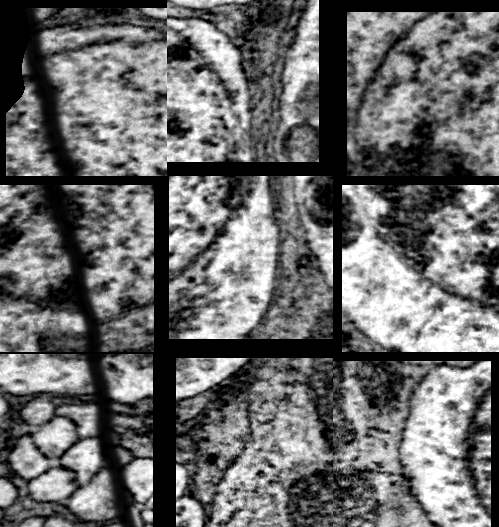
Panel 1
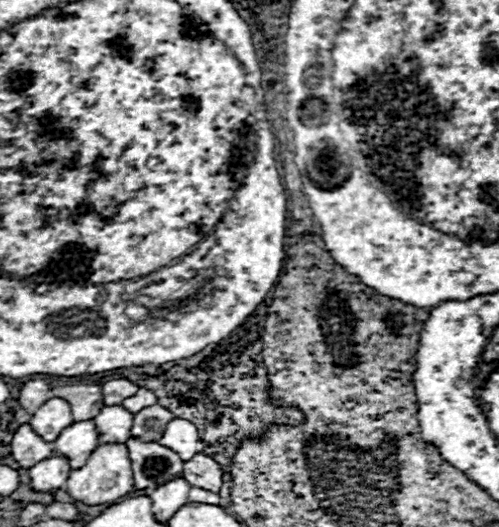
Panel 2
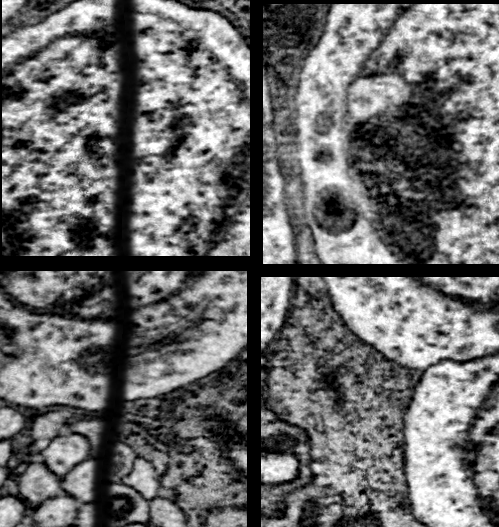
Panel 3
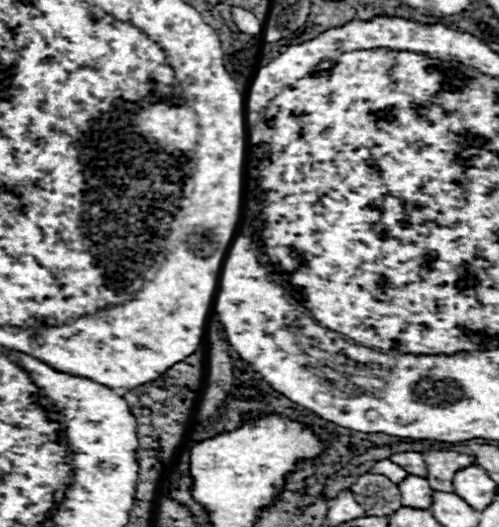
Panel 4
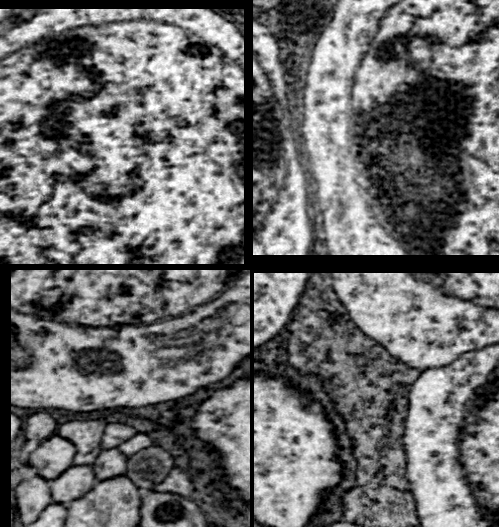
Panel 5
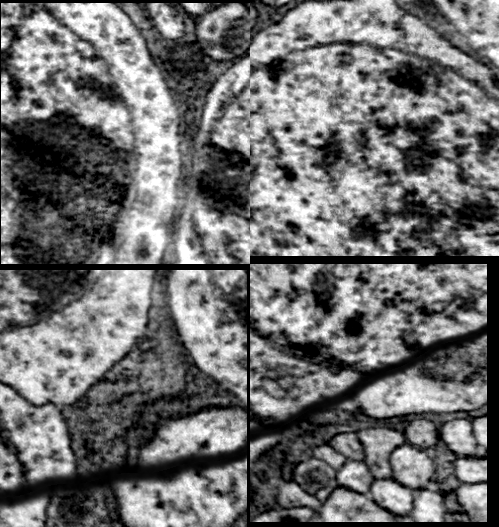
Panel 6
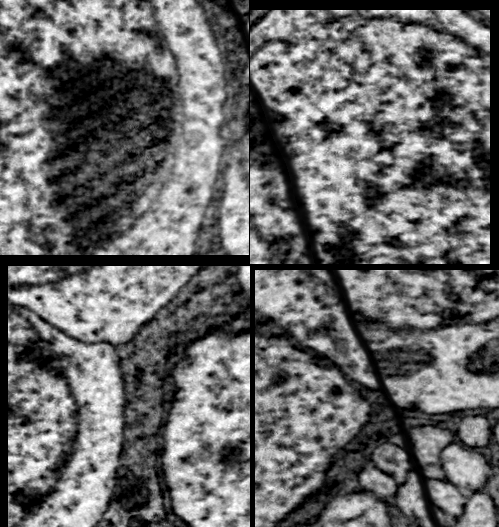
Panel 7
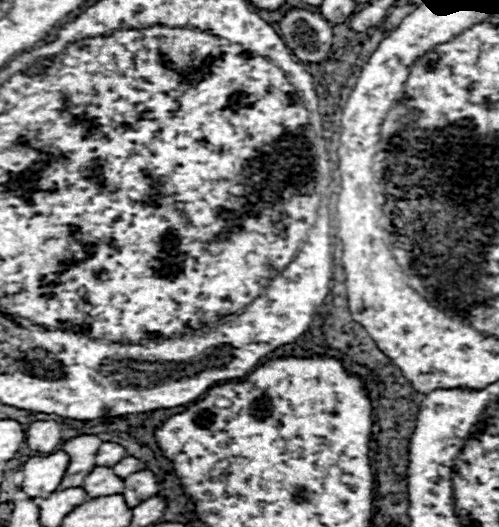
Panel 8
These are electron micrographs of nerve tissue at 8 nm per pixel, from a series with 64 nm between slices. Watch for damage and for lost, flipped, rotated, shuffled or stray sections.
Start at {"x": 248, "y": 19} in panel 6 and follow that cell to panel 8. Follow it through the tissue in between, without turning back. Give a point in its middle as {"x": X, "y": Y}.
{"x": 309, "y": 36}

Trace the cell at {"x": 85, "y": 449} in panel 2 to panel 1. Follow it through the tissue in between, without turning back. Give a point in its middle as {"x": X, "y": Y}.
{"x": 86, "y": 458}

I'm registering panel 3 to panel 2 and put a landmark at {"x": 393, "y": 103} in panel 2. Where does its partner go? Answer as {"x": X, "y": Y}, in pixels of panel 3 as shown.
{"x": 406, "y": 153}

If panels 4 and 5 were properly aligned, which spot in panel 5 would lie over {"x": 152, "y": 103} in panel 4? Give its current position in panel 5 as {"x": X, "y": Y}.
{"x": 399, "y": 63}

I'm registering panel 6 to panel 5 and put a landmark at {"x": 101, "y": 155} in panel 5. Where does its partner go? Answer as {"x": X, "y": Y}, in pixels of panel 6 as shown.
{"x": 375, "y": 185}

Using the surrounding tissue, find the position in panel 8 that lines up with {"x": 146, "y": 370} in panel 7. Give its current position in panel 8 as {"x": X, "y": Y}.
{"x": 391, "y": 417}

